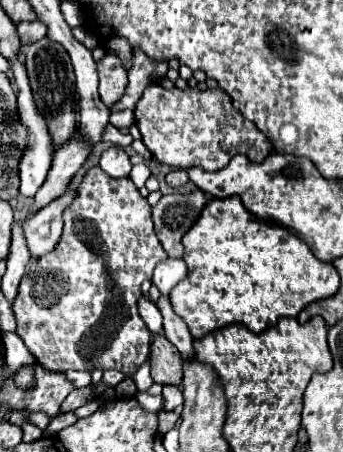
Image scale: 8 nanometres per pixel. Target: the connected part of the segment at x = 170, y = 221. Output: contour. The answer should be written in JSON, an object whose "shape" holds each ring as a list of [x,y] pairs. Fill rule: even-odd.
{"shape":[[[193,191],[189,195],[163,195],[161,201],[153,207],[153,221],[157,237],[169,257],[181,259],[183,245],[181,237],[197,221],[207,195],[203,191]]]}

